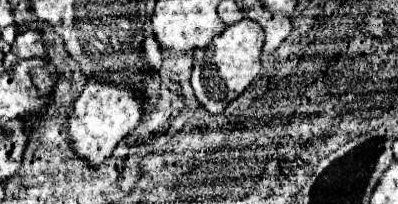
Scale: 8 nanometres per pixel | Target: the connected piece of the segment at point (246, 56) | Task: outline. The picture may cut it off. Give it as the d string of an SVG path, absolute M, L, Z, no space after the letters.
M240 19L228 25L222 35L218 35L206 49L194 51L192 67L192 87L194 95L212 115L224 111L224 107L236 99L258 75L260 71L260 51L264 45L264 29L252 19Z

